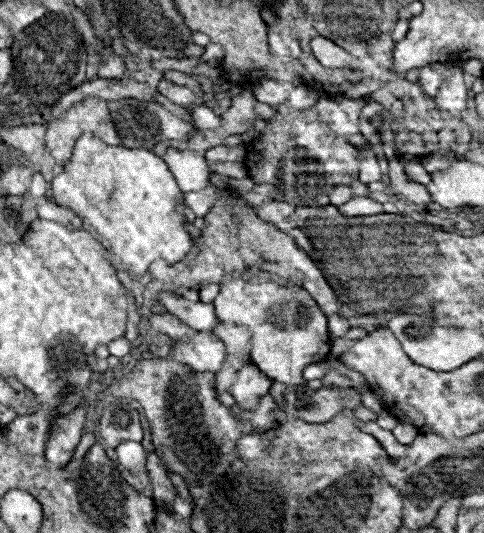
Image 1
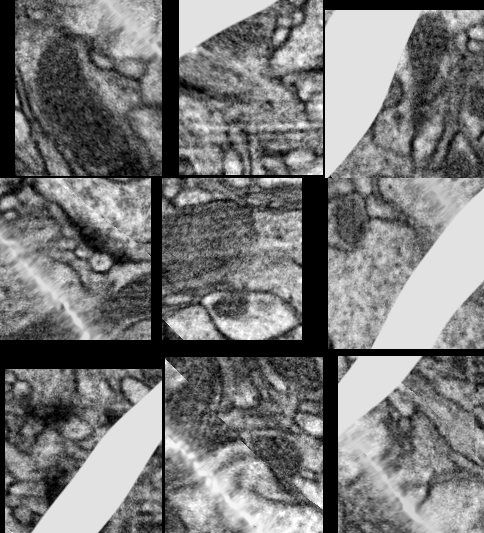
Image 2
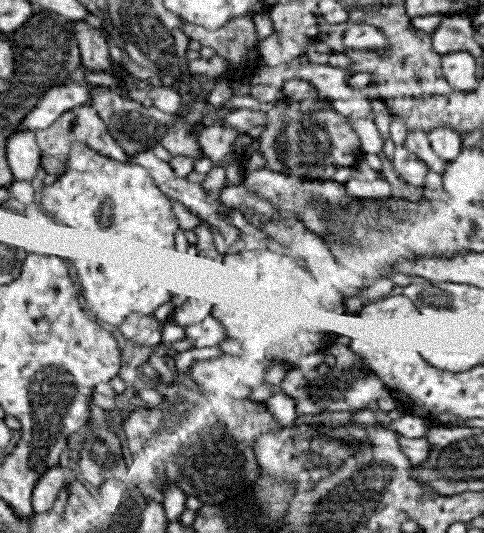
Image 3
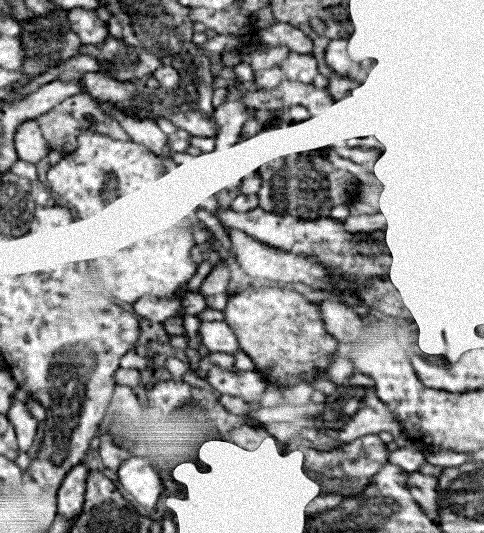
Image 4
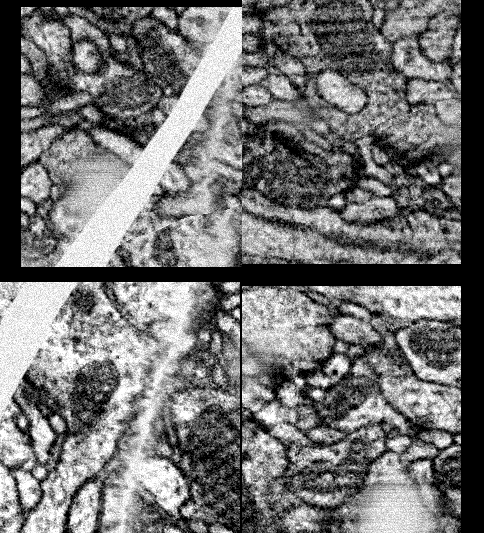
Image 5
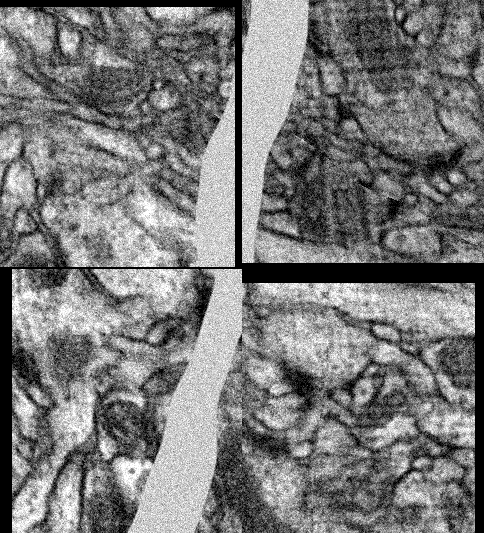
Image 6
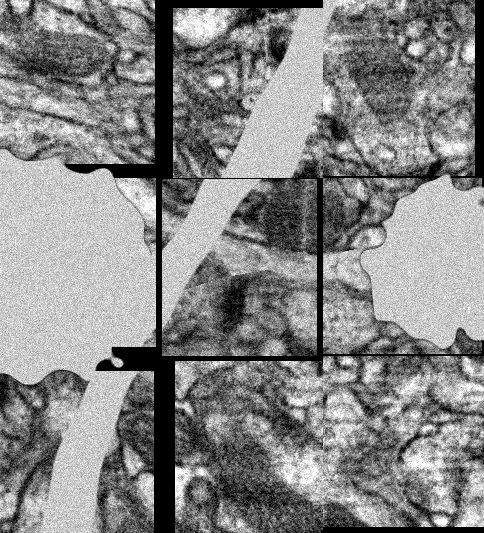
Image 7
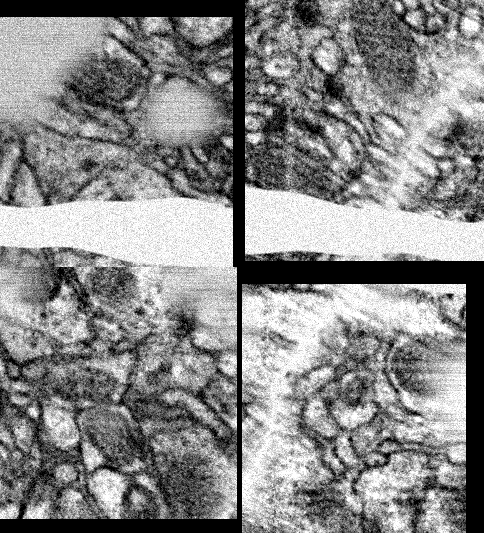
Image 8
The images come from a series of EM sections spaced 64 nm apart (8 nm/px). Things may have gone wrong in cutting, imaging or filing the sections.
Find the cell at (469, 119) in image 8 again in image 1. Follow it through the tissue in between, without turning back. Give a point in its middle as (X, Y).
(452, 97)

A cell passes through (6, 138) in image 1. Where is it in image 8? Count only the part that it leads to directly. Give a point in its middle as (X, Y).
(26, 197)

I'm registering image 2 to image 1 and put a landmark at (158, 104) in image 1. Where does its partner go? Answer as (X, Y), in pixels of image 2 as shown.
(294, 435)

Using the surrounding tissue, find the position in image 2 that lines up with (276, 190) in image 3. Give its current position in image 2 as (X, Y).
(454, 398)

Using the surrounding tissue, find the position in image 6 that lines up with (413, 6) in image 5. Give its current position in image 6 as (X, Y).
(433, 1)

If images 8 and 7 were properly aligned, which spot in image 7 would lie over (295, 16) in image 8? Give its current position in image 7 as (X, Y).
(271, 53)

